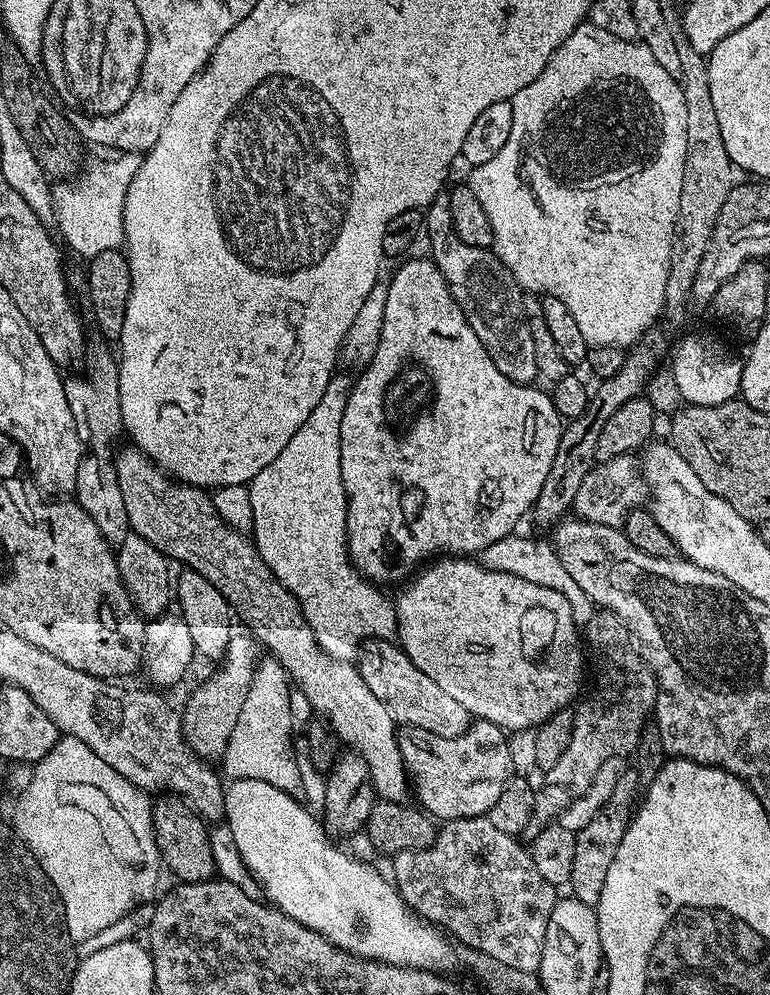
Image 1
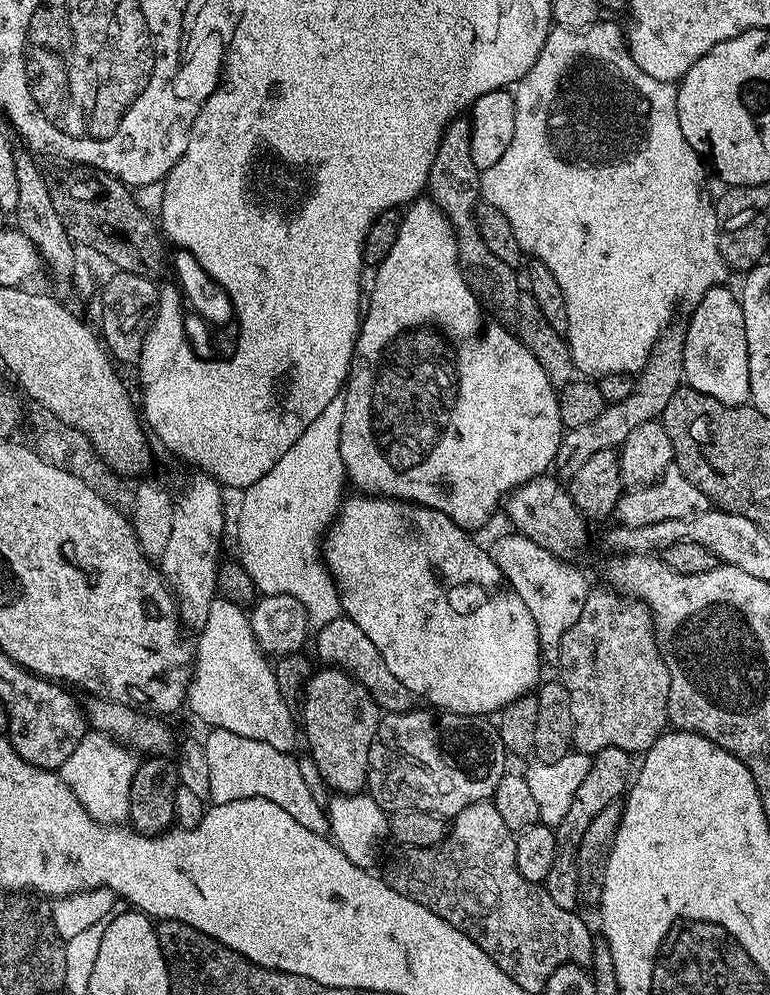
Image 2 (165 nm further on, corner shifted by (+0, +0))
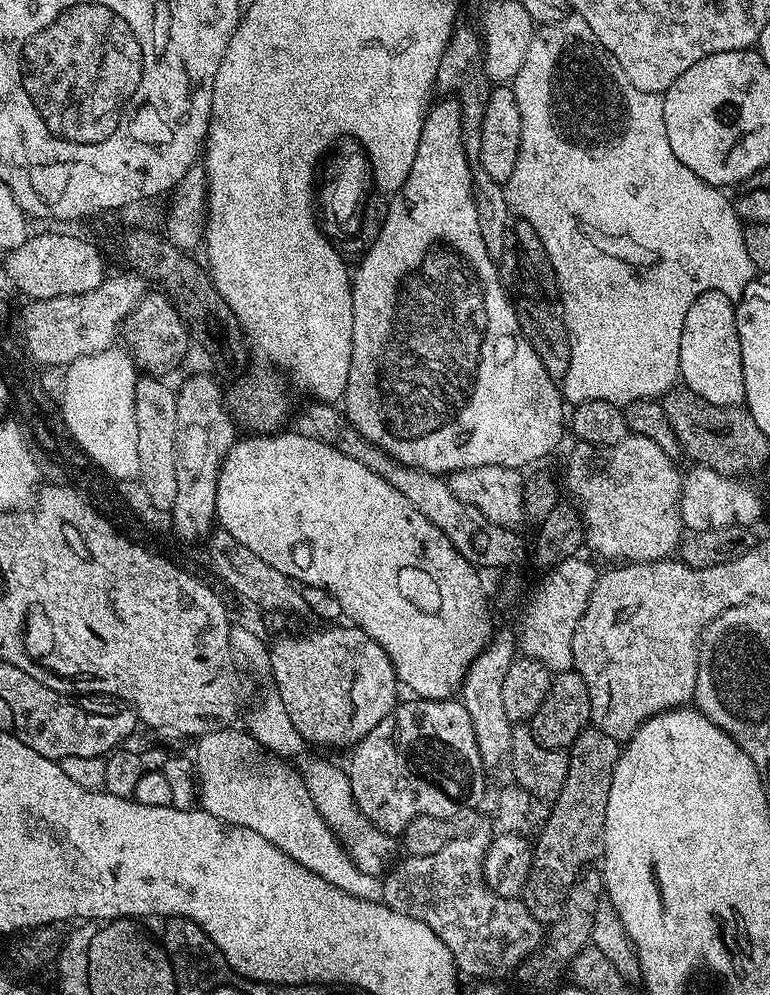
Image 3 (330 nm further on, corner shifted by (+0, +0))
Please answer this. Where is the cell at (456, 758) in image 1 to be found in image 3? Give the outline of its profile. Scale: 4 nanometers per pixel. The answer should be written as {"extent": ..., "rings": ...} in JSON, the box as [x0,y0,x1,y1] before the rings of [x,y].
{"extent":[346,698,486,837],"rings":[[[408,698],[408,701],[397,703],[396,707],[374,726],[368,734],[358,741],[351,749],[352,761],[346,764],[346,771],[353,787],[354,802],[357,804],[361,814],[369,820],[380,831],[392,837],[399,837],[410,826],[410,822],[419,816],[449,816],[454,814],[459,808],[475,805],[476,799],[484,792],[484,772],[486,766],[480,757],[478,742],[474,738],[474,722],[470,722],[470,714],[466,714],[466,706],[459,699],[449,698],[446,700],[422,700],[419,698]]]}

